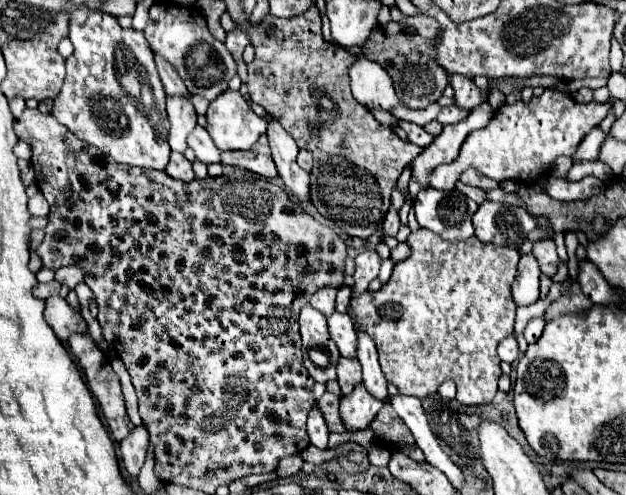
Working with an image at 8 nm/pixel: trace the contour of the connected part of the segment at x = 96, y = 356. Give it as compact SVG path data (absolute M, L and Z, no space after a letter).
M74 334L68 344L70 344L70 350L72 350L72 354L76 356L80 368L84 370L88 390L92 392L92 396L94 396L94 398L98 400L98 404L100 404L100 412L102 412L102 416L104 416L104 420L106 420L106 424L108 424L108 430L110 430L112 438L114 438L116 442L120 442L122 438L126 438L126 436L134 430L134 424L130 422L128 414L126 414L126 406L124 406L124 396L122 396L120 380L118 380L118 376L114 374L114 370L112 370L112 366L110 366L110 360L96 348L96 344L92 342L92 338L90 338L88 334L86 334L86 336Z

